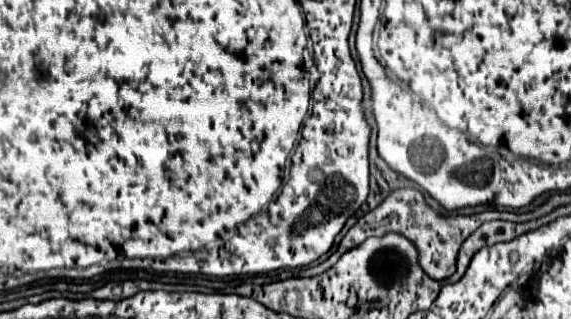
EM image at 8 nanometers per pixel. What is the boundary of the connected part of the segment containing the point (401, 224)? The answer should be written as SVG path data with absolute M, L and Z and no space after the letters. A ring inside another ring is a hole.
M402 188L402 190L394 190L378 208L374 208L372 212L364 214L356 228L360 228L360 236L362 240L370 238L370 236L386 236L390 232L402 234L406 240L410 240L416 250L418 250L418 264L420 268L434 280L444 280L450 274L454 274L454 264L456 264L456 254L458 248L462 246L462 242L476 230L480 228L484 222L488 220L509 220L514 223L525 223L526 215L531 212L513 213L500 211L496 209L488 209L480 214L472 214L472 216L436 216L436 212L432 208L428 208L428 204L424 202L422 192L418 192L416 188Z

